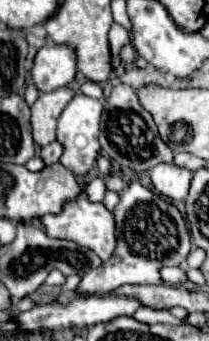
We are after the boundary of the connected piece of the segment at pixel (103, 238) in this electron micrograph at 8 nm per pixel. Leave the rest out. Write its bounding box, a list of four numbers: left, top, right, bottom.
[41,192,117,260]

